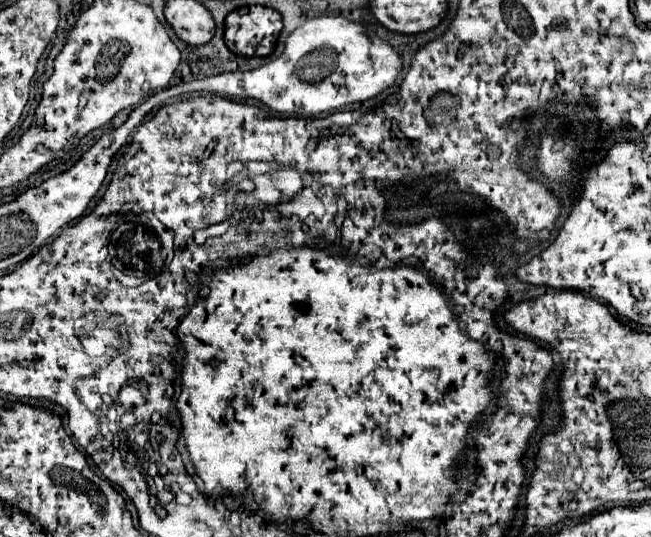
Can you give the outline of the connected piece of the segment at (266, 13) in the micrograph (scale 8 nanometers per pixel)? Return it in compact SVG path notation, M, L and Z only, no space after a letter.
M263 5L241 7L227 15L227 47L235 55L265 57L281 33L281 15Z

